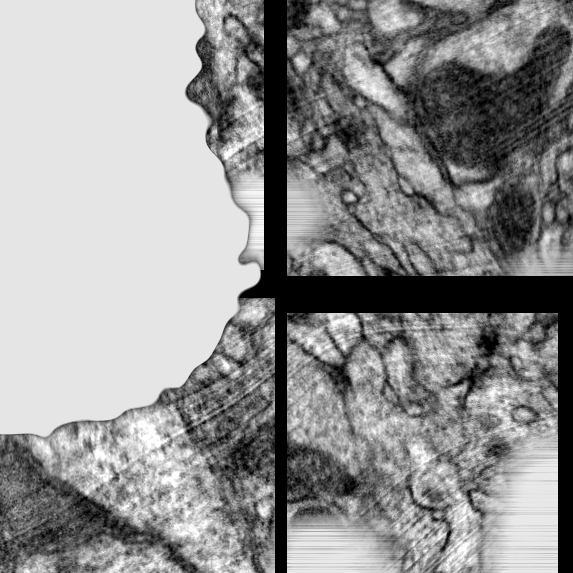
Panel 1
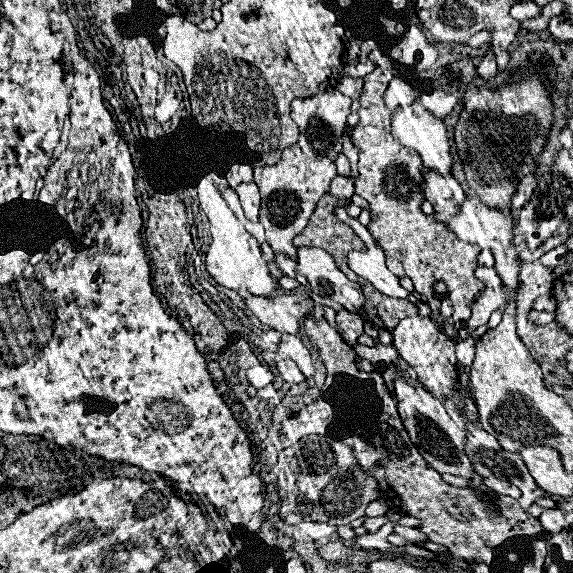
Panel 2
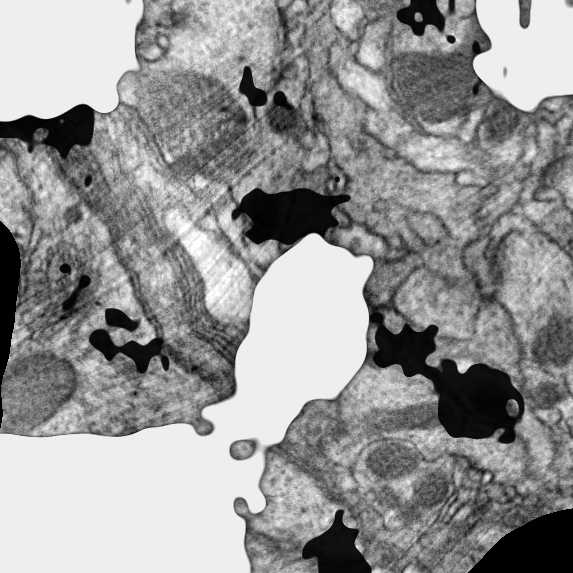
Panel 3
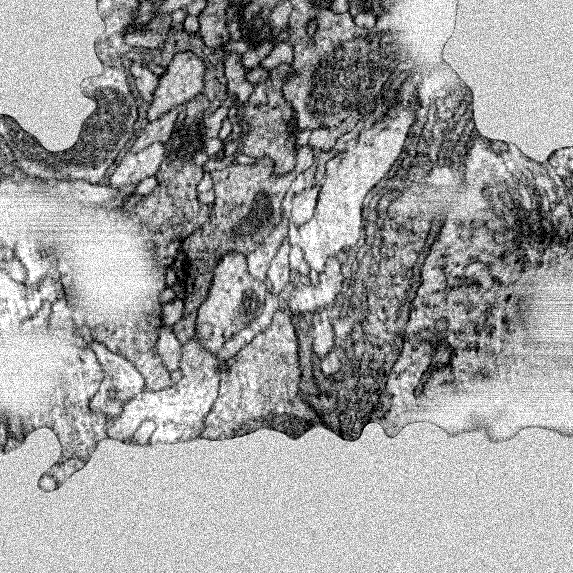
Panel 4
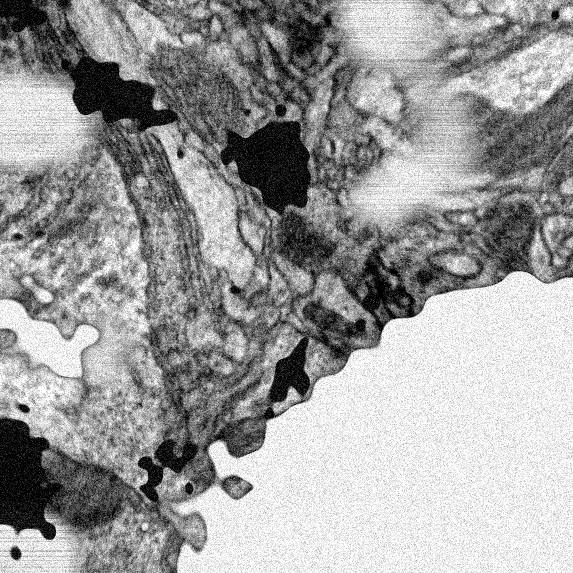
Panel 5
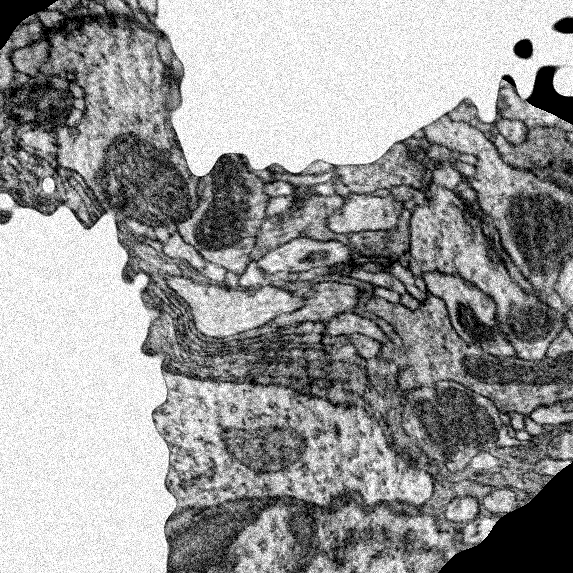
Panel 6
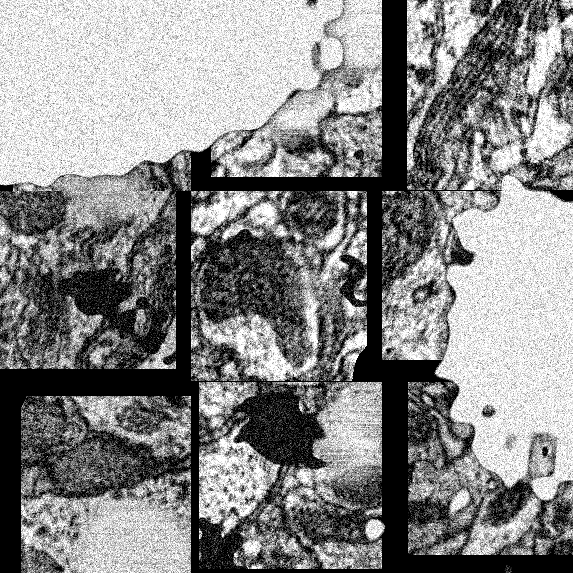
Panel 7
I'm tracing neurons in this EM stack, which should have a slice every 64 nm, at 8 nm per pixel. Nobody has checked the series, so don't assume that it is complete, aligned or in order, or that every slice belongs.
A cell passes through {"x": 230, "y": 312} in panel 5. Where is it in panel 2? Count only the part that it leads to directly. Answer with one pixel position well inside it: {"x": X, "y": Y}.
{"x": 284, "y": 313}

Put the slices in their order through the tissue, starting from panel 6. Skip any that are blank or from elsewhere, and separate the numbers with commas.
6, 2, 3, 7, 1, 4, 5

